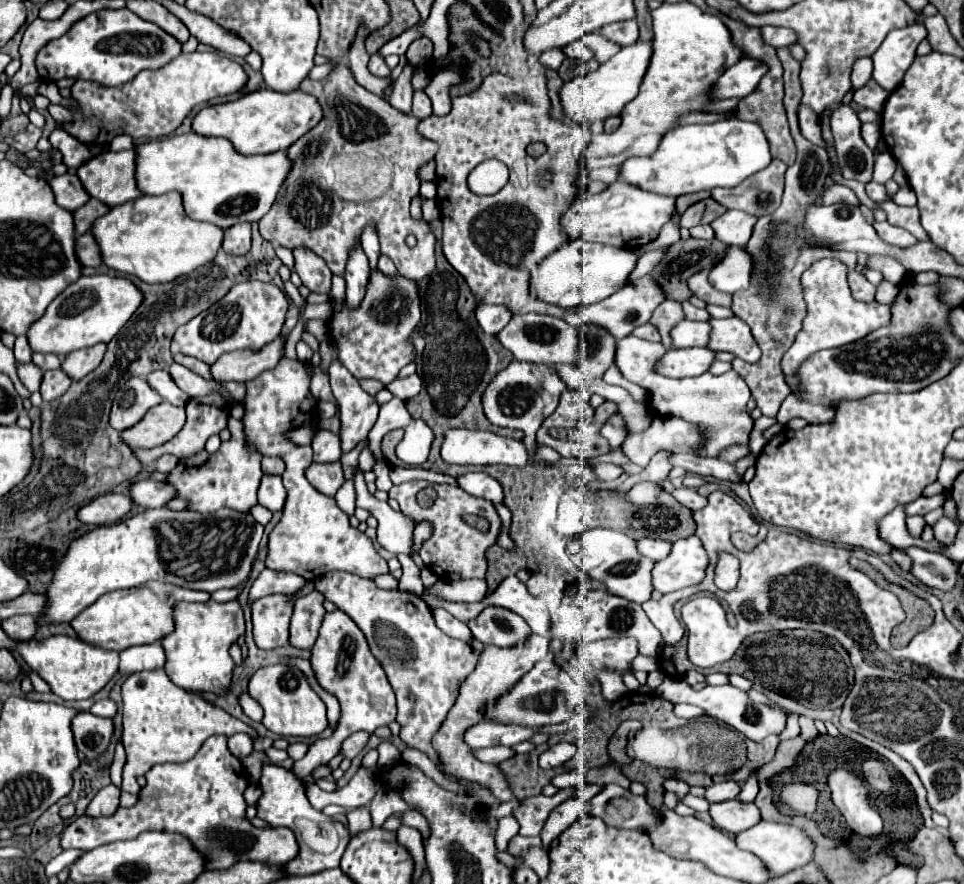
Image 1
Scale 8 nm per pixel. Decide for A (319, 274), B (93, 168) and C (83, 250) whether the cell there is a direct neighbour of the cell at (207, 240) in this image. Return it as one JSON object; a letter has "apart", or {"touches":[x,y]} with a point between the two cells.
{"A":"apart","B":{"touches":[126,202]},"C":{"touches":[97,245]}}

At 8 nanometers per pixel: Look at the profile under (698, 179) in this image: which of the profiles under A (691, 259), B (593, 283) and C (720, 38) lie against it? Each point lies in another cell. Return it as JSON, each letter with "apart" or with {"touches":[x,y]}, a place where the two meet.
{"A":"apart","B":"apart","C":{"touches":[653,152]}}

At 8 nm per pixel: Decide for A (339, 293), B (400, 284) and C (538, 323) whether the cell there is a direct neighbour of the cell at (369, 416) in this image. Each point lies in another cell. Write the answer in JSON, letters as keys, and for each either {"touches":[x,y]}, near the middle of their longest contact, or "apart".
{"A":"apart","B":{"touches":[347,369]},"C":"apart"}

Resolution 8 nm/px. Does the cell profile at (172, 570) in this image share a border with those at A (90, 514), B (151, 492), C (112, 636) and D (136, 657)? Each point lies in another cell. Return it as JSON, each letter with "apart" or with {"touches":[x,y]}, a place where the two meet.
{"A":{"touches":[113,522]},"B":{"touches":[152,507]},"C":{"touches":[138,586]},"D":"apart"}

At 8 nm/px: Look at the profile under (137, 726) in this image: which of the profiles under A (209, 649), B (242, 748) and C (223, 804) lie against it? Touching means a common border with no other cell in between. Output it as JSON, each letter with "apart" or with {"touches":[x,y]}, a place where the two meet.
{"A":{"touches":[172,681]},"B":{"touches":[243,733]},"C":{"touches":[189,758]}}

